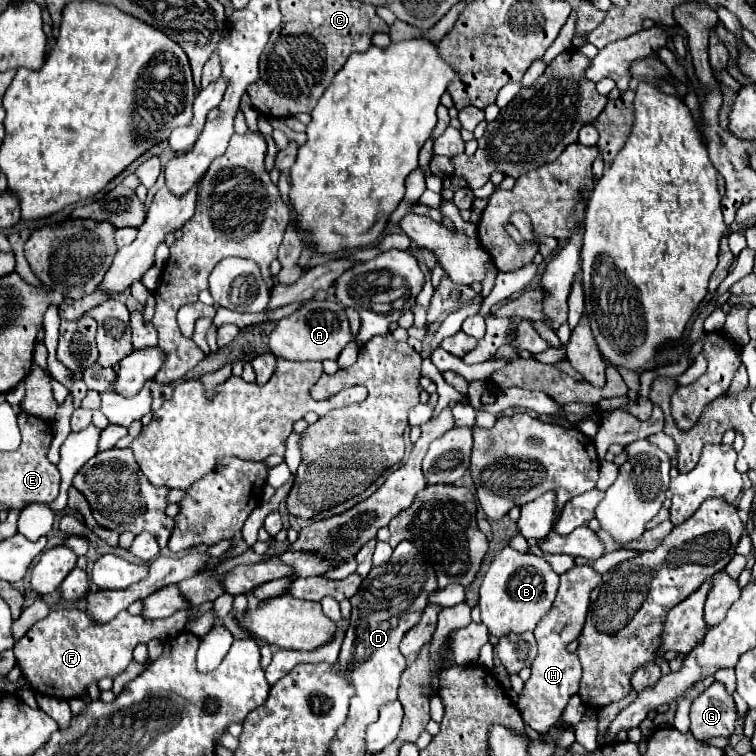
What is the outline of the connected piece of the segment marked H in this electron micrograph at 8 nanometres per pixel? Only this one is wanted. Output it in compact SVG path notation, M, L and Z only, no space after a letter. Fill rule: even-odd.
M589 565L585 567L573 567L565 575L561 575L561 585L555 597L555 603L551 611L543 617L539 627L535 629L535 639L539 647L539 655L533 661L531 677L525 681L523 691L517 701L517 709L521 711L521 717L525 725L535 729L537 733L545 735L561 717L567 701L577 693L579 679L581 679L581 663L577 653L569 653L567 645L579 637L585 617L589 611L589 593L597 587L601 581L601 575L595 573Z

